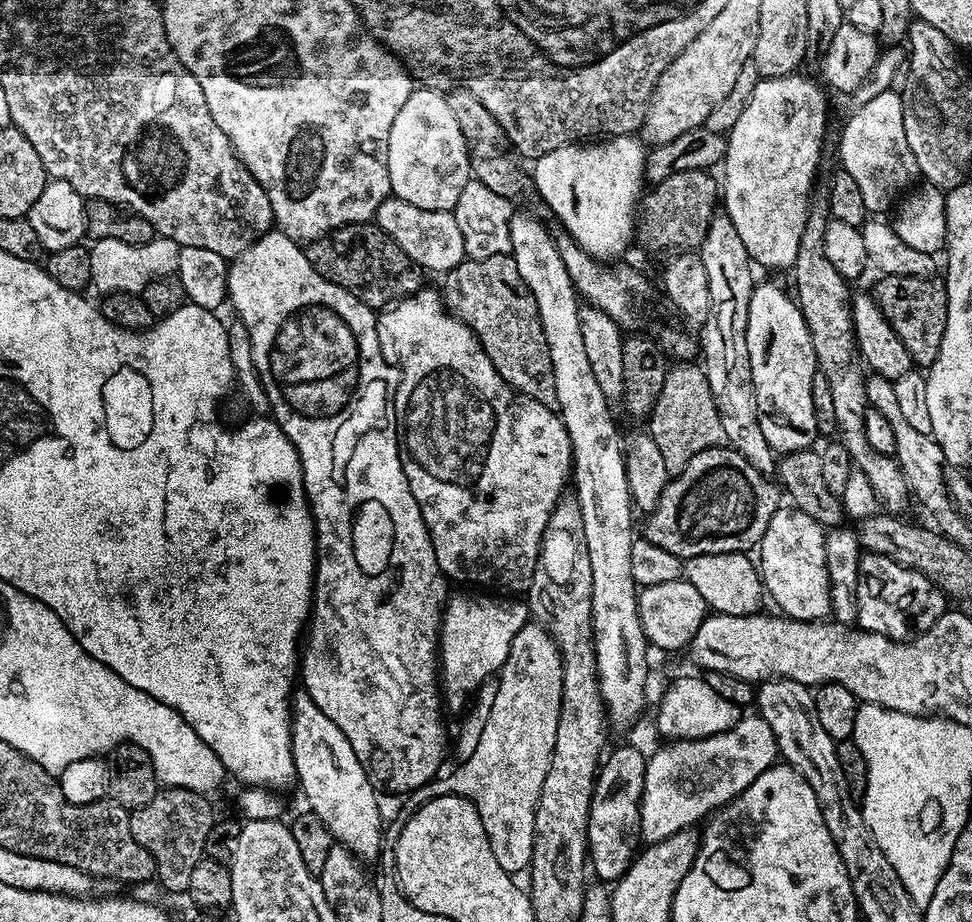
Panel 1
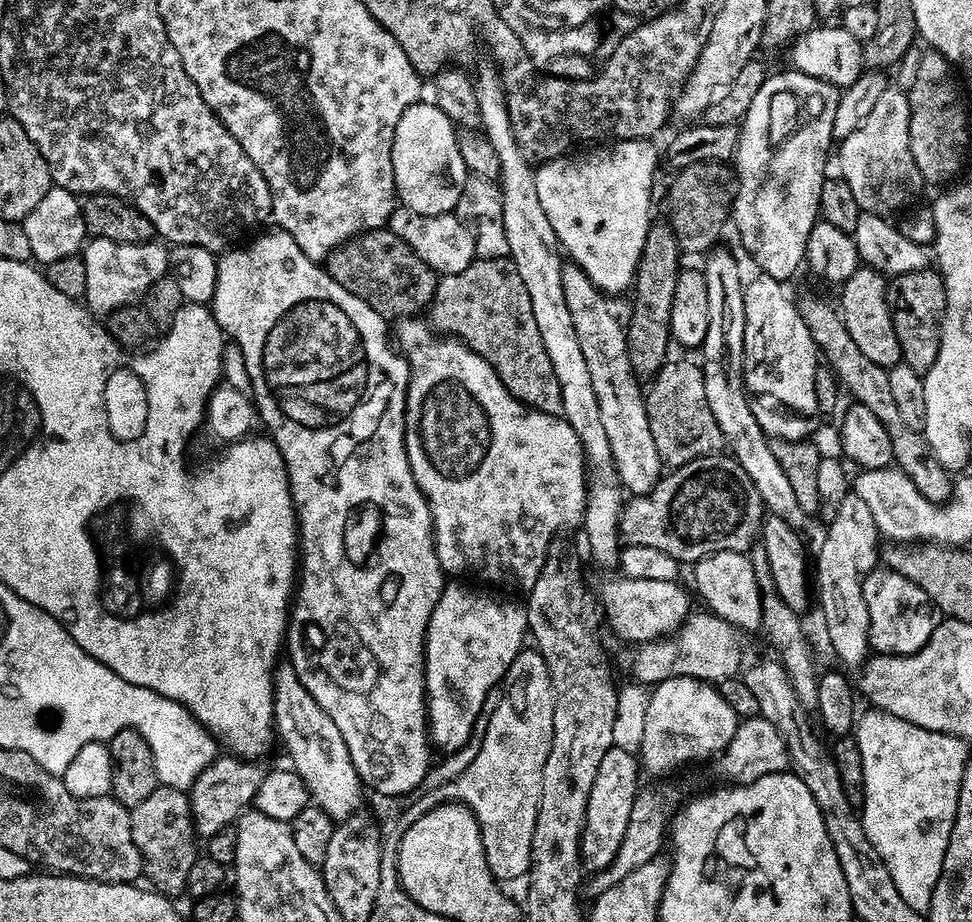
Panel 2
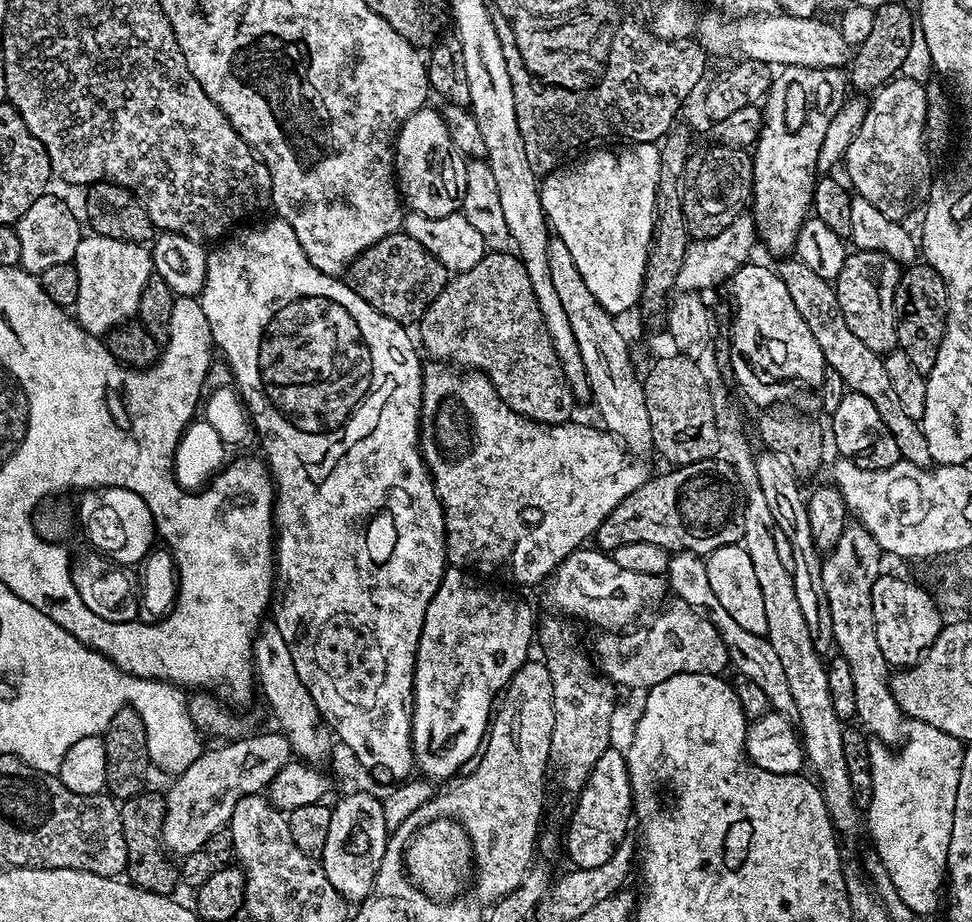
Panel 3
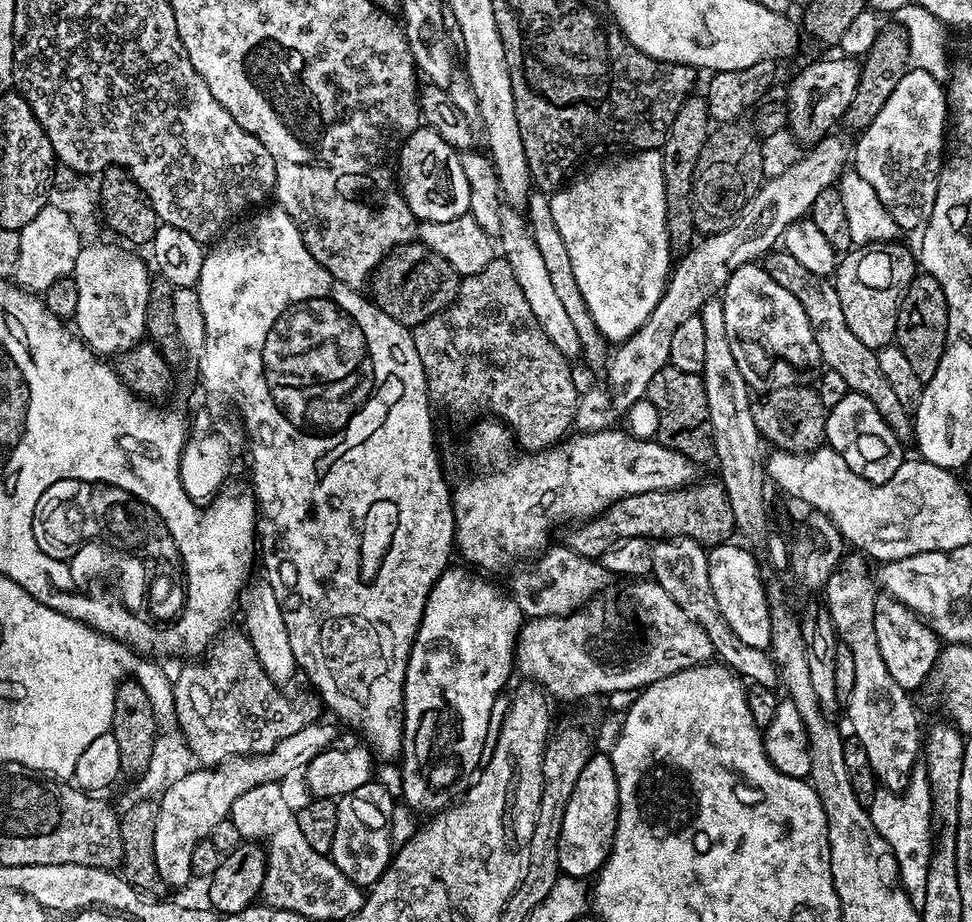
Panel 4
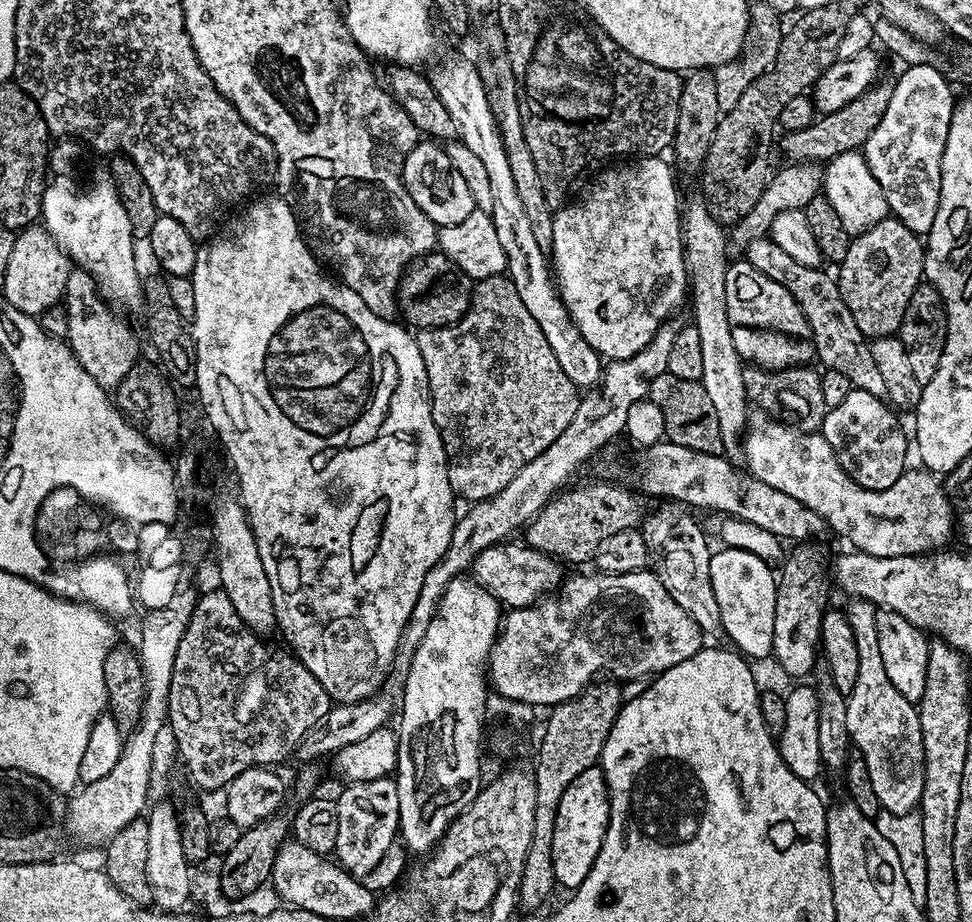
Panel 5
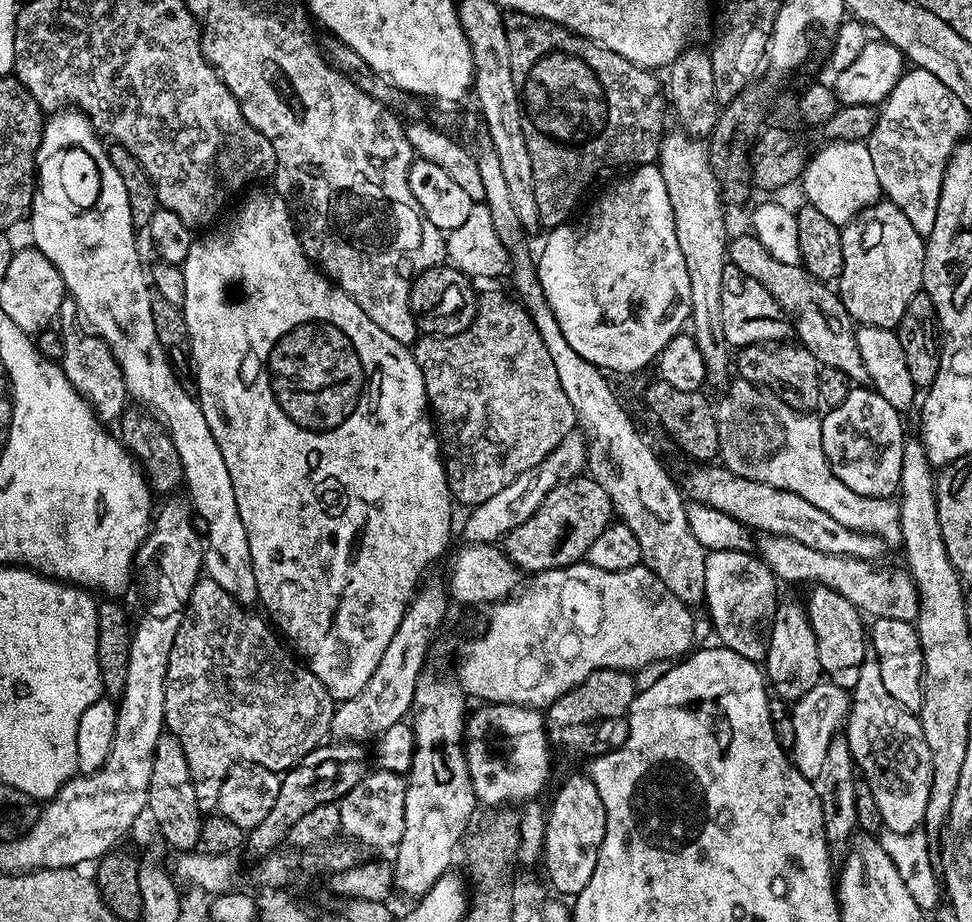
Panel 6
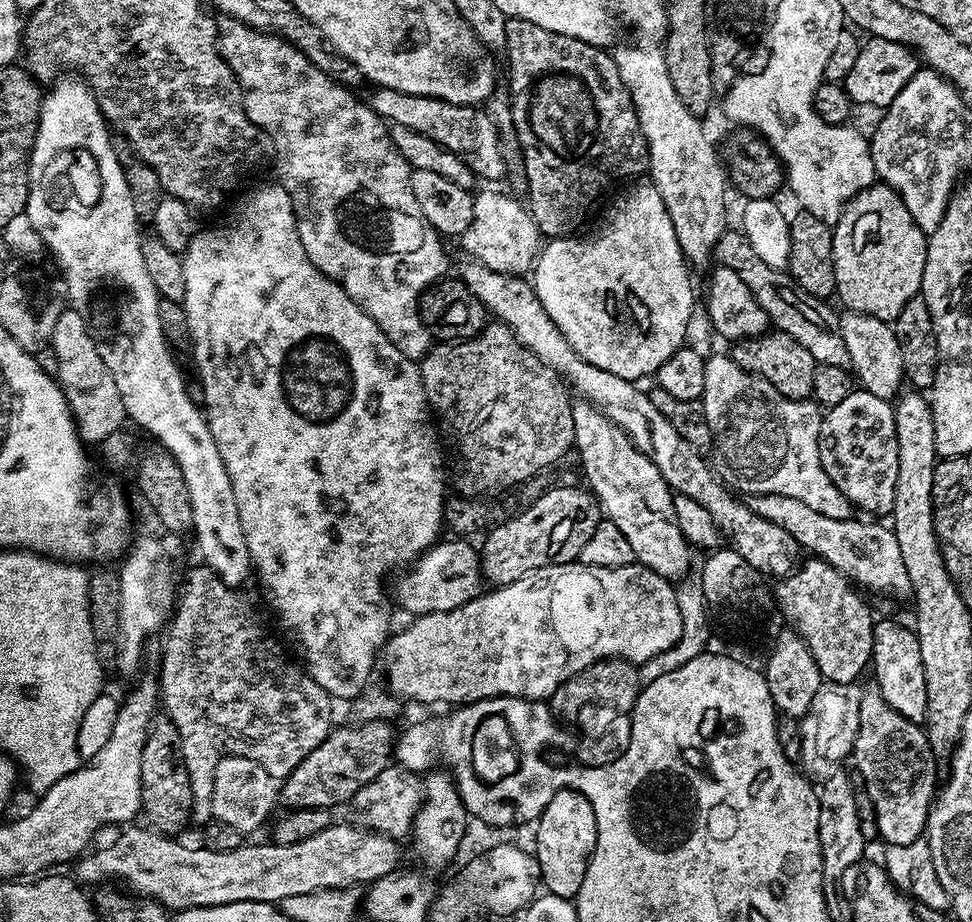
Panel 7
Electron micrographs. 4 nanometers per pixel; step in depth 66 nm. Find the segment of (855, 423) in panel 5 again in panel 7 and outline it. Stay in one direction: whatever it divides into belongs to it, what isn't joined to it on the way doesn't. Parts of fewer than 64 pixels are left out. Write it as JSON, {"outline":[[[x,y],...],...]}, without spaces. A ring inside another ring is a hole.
{"outline":[[[853,390],[838,406],[827,409],[820,421],[820,464],[826,474],[842,490],[842,494],[861,513],[877,512],[884,518],[894,506],[894,486],[898,482],[898,438],[896,437],[896,409],[878,394]]]}

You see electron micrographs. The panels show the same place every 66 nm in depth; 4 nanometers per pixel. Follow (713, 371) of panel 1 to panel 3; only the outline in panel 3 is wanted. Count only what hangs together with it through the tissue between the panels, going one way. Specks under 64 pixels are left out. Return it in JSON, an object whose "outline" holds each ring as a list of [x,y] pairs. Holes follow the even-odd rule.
{"outline":[[[767,450],[755,457],[758,470],[758,482],[762,486],[762,495],[770,505],[770,514],[774,514],[774,522],[779,532],[789,540],[793,550],[793,562],[790,567],[792,585],[798,598],[798,607],[802,610],[802,618],[806,620],[806,630],[810,632],[814,650],[819,654],[833,651],[833,626],[830,622],[830,602],[826,599],[826,590],[822,586],[820,566],[821,555],[814,546],[813,535],[810,534],[810,518],[805,497],[800,497],[798,477],[781,457]]]}

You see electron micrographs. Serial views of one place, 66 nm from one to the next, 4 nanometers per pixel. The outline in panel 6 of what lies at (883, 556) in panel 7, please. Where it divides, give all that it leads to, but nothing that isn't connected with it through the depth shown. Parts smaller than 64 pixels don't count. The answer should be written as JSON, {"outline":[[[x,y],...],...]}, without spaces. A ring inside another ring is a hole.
{"outline":[[[696,466],[696,469],[685,478],[684,484],[682,480],[682,488],[687,499],[721,511],[722,514],[736,519],[748,530],[757,528],[757,533],[760,534],[794,538],[794,542],[802,542],[802,546],[810,546],[826,554],[850,556],[861,562],[876,562],[872,560],[878,559],[886,551],[886,545],[879,536],[855,532],[834,522],[828,514],[822,514],[822,510],[810,506],[810,502],[798,498],[793,492],[766,486],[762,482],[750,482],[746,478],[734,475],[723,466],[712,467],[716,466]]]}

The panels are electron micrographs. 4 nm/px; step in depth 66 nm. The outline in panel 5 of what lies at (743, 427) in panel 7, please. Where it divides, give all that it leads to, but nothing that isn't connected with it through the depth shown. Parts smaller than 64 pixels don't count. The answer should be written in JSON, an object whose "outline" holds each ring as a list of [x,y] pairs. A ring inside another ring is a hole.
{"outline":[[[763,418],[756,425],[747,429],[742,440],[742,457],[748,467],[748,476],[760,480],[766,486],[774,486],[774,490],[782,490],[790,494],[790,498],[798,498],[811,512],[815,512],[825,525],[829,524],[840,536],[849,540],[853,549],[874,554],[882,558],[895,556],[914,556],[928,554],[933,550],[945,547],[948,539],[954,536],[954,509],[949,501],[947,491],[938,481],[937,473],[909,467],[890,486],[881,492],[866,490],[858,486],[840,469],[840,463],[832,454],[832,448],[824,441],[823,435],[801,432],[779,420]]]}

